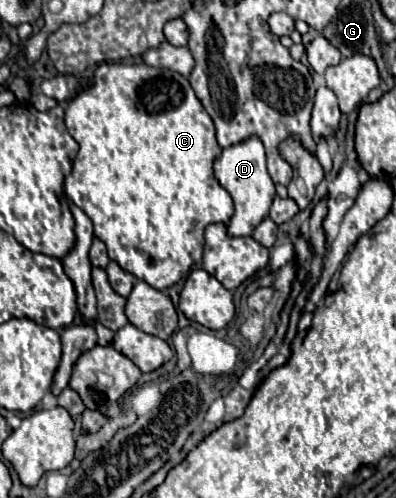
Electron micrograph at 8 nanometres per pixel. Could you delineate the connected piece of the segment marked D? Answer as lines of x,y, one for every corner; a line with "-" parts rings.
252,137
246,139
244,143
232,145
222,149
222,155
214,163
214,173
220,185
230,193
234,199
234,215
228,223
228,235
230,237
248,237
252,231
268,217
270,205
276,197
274,183
266,171
266,155
264,155
264,145
260,139

